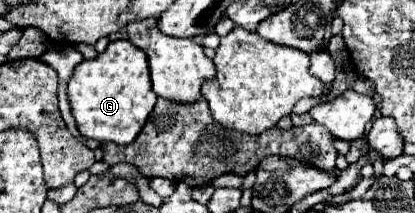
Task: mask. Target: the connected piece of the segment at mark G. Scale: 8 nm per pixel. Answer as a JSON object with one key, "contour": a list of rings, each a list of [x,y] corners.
{"contour":[[[111,41],[105,49],[105,53],[97,55],[91,61],[83,61],[75,67],[69,83],[67,83],[67,99],[71,105],[71,113],[75,117],[77,129],[87,139],[97,139],[101,143],[113,141],[117,145],[129,145],[135,141],[139,131],[143,129],[147,115],[155,107],[157,95],[151,89],[149,81],[149,67],[147,67],[147,55],[131,45],[129,41]]]}

